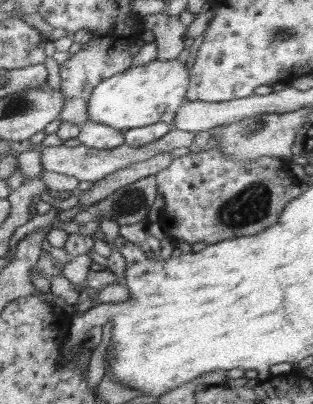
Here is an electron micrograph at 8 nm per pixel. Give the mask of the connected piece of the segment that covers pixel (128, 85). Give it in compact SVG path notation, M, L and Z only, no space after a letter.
M186 57L171 61L155 59L139 67L131 65L94 87L87 104L87 120L99 122L115 130L136 129L159 122L175 127L175 113L186 101L189 72L190 61Z

